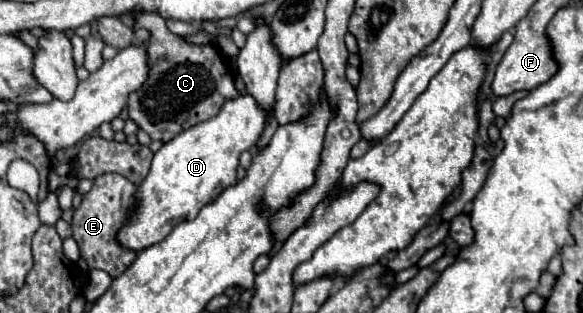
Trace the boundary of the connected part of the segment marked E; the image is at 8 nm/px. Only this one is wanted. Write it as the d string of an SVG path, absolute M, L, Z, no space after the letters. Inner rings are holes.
M101 174L93 180L93 188L83 196L81 206L73 212L73 240L79 244L81 258L87 262L89 268L105 270L113 278L121 276L137 256L135 252L125 250L115 238L117 230L123 226L125 216L129 214L129 208L135 202L135 190L137 186L121 174Z

